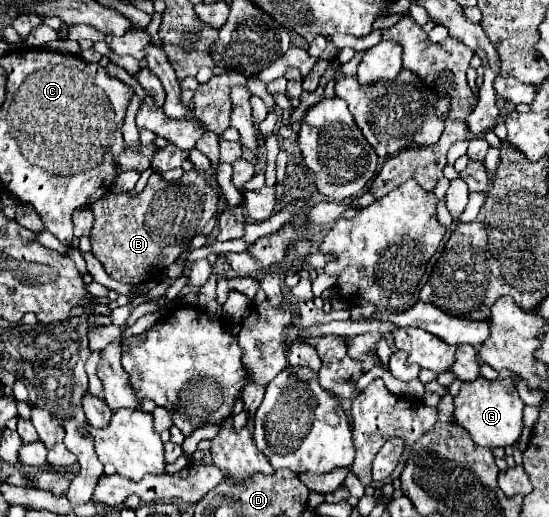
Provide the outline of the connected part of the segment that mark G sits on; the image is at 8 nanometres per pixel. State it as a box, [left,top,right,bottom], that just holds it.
[454,377,524,447]

